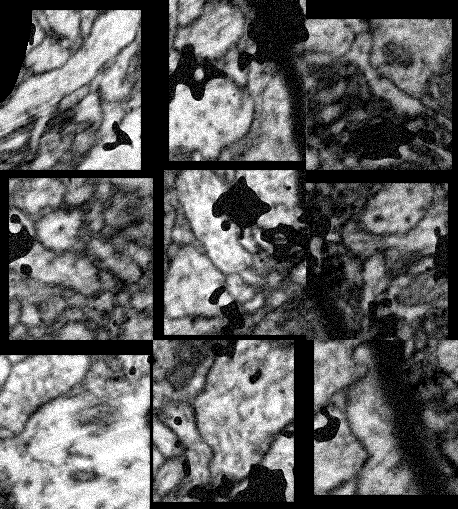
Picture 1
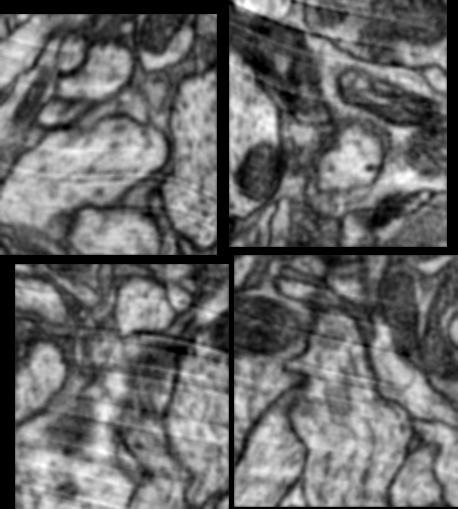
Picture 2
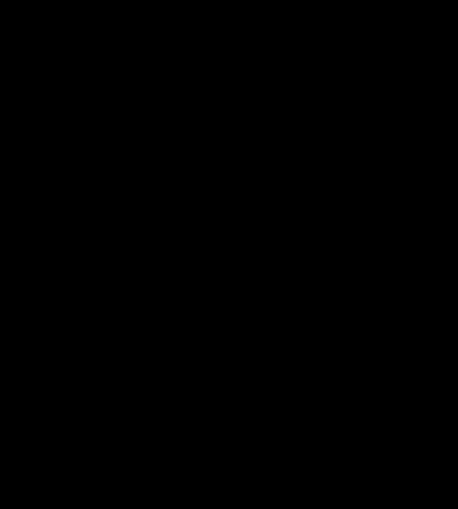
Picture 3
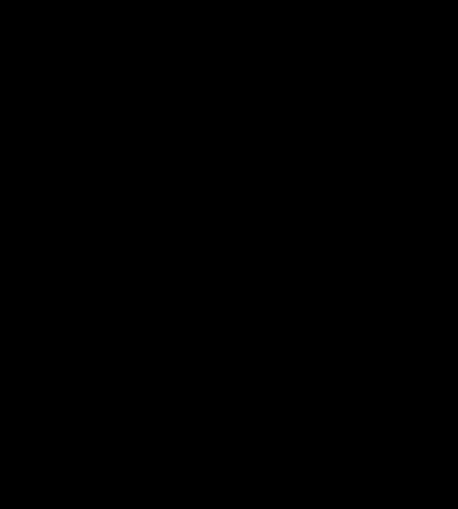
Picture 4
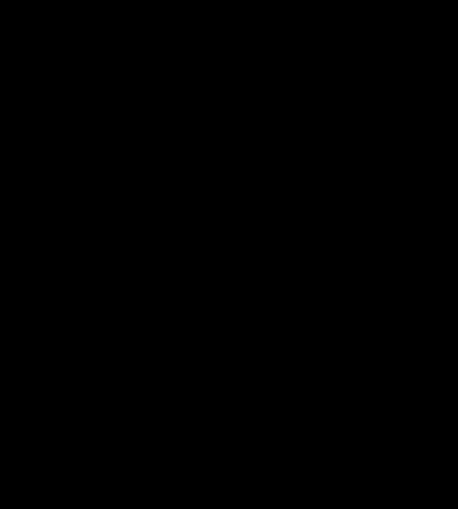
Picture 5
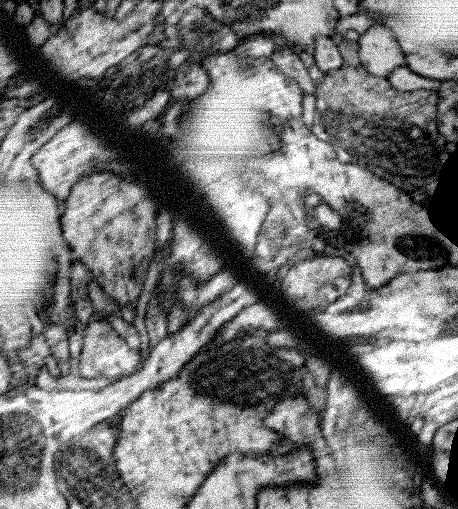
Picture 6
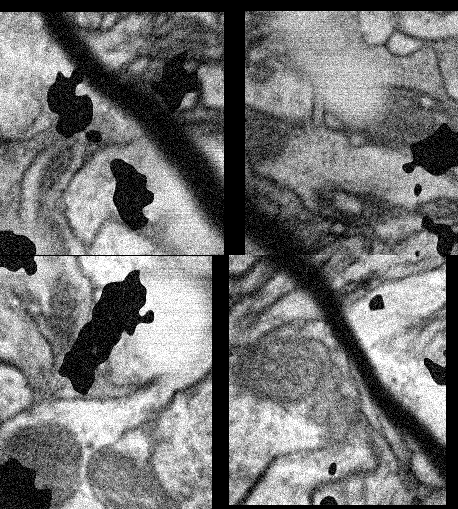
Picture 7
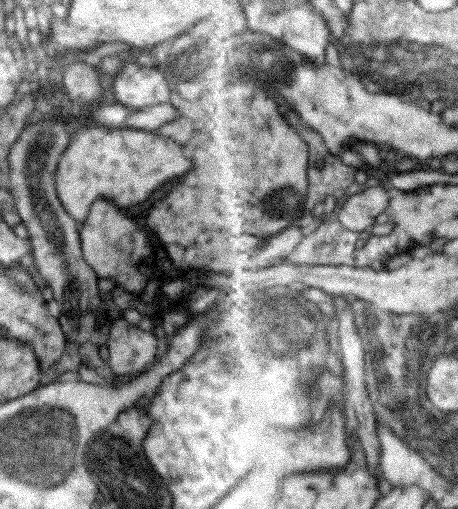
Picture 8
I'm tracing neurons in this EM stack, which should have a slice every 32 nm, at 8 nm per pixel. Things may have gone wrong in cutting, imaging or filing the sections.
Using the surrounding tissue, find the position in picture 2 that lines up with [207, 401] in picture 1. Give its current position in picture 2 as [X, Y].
[176, 421]

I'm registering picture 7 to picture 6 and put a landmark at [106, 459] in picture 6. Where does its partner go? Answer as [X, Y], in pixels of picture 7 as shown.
[141, 467]

